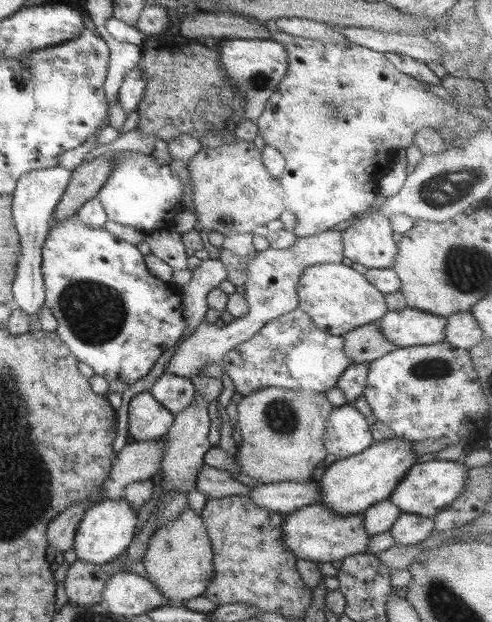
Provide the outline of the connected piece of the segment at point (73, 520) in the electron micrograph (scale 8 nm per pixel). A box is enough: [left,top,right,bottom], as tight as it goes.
[46,503,96,554]

